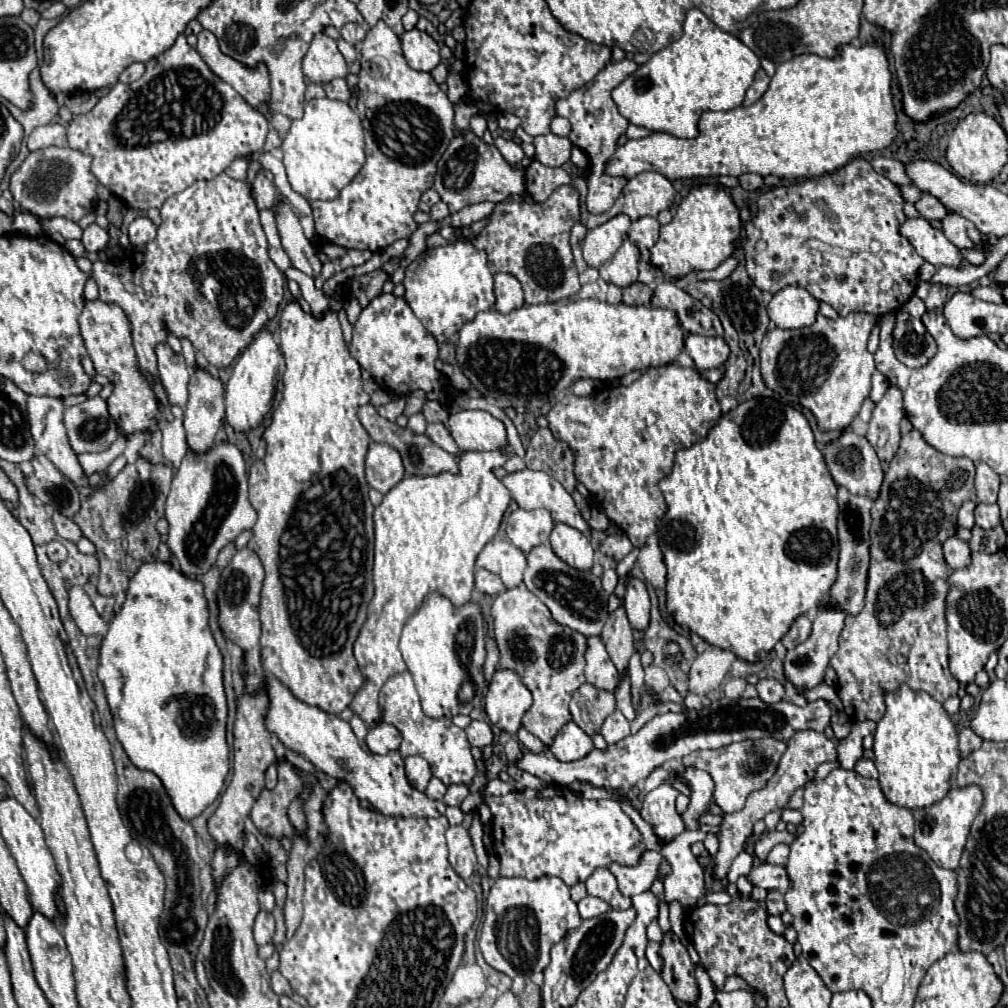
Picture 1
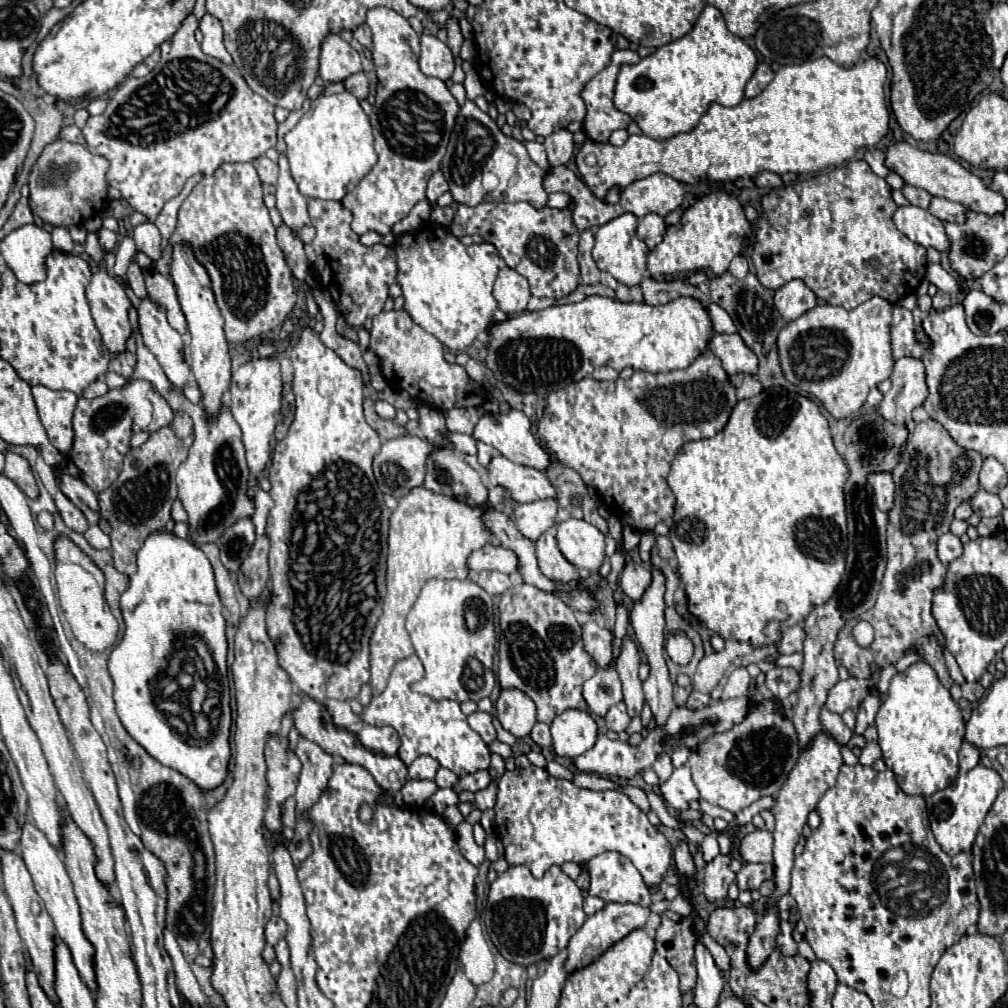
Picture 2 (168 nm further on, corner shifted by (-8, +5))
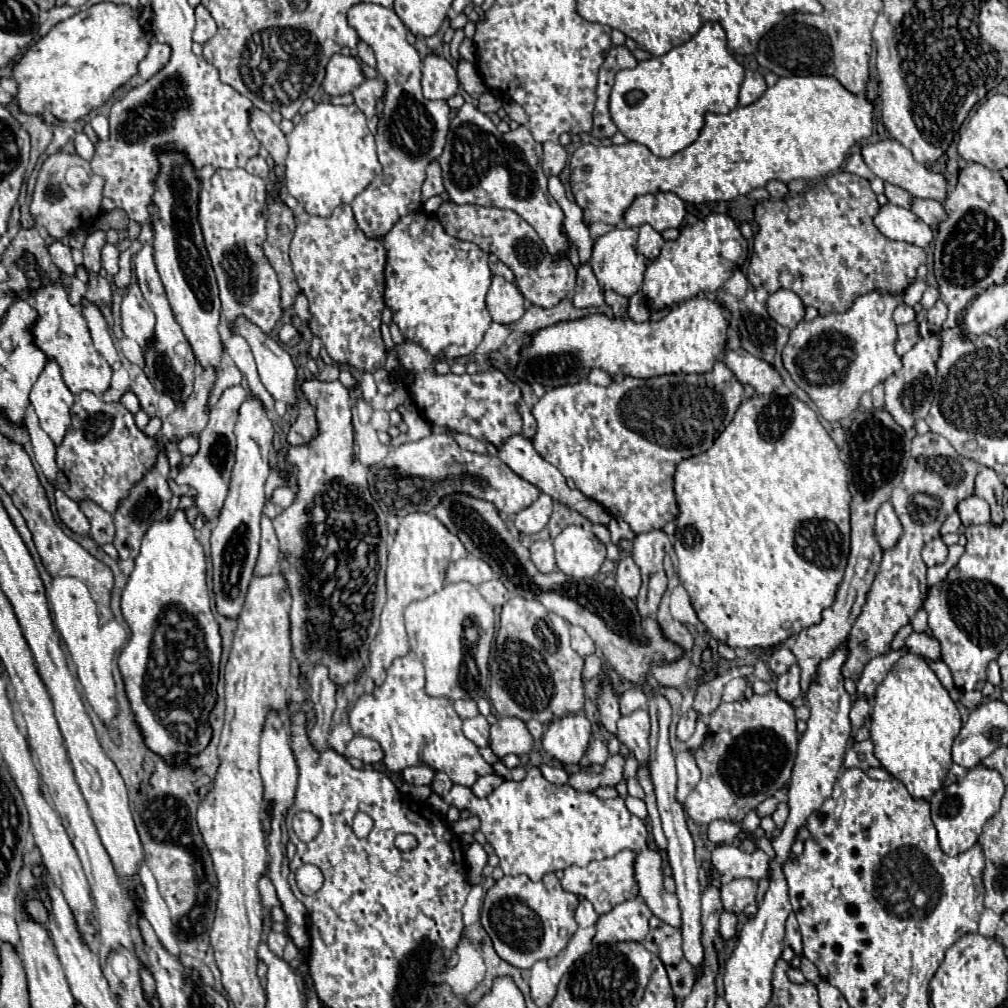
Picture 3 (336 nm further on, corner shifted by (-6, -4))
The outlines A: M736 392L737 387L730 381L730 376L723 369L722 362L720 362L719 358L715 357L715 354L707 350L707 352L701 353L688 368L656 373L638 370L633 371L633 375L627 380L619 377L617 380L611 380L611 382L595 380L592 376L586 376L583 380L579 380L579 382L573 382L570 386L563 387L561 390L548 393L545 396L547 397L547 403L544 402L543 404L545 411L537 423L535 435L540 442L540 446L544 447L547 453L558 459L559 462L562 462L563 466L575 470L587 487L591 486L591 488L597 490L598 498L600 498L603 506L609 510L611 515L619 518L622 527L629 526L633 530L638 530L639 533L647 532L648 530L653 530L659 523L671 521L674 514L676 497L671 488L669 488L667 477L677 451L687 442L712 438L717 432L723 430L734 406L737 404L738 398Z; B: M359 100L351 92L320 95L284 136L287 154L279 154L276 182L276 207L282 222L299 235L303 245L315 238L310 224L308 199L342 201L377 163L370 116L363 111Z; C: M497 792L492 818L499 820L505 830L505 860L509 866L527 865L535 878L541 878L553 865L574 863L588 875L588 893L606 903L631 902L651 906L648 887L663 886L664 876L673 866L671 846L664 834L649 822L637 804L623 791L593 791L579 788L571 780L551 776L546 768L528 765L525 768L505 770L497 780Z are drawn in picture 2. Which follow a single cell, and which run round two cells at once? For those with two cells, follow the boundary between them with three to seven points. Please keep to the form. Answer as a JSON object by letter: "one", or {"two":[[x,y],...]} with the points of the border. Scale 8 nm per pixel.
{"A":"one","B":{"two":[[287,154],[290,175],[298,189],[308,198]]},"C":{"two":[[580,865],[602,851],[618,851],[630,861],[647,887]]}}

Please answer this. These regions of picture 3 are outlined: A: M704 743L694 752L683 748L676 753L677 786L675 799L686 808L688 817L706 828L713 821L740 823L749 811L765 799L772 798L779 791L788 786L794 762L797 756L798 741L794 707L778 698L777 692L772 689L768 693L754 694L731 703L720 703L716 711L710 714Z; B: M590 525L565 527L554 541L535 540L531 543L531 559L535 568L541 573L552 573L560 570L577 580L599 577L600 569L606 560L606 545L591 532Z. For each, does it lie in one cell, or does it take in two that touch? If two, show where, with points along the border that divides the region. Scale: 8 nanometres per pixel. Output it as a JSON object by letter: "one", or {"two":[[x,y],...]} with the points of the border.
{"A":{"two":[[693,752],[692,755],[700,774],[699,780],[684,800],[684,806]]},"B":{"two":[[553,542],[553,556],[558,569]]}}

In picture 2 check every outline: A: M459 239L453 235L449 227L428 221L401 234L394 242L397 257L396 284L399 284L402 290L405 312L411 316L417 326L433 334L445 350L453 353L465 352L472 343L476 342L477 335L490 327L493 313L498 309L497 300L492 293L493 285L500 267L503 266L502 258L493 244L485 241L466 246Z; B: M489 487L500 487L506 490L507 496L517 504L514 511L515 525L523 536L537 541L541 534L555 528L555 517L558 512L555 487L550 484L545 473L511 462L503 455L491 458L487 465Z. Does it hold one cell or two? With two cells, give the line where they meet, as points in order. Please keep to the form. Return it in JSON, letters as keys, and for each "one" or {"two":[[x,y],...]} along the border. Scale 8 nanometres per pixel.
{"A":"one","B":{"two":[[555,498],[544,497],[530,502],[516,503]]}}

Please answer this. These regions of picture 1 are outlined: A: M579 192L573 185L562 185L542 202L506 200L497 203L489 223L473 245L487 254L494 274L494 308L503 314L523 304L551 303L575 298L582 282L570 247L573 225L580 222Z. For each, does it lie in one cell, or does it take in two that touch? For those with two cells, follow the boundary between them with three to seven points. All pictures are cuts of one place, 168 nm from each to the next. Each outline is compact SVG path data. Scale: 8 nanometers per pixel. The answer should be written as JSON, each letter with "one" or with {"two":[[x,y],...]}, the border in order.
{"A":{"two":[[494,274],[500,271],[512,274],[521,285],[523,300],[526,303]]}}

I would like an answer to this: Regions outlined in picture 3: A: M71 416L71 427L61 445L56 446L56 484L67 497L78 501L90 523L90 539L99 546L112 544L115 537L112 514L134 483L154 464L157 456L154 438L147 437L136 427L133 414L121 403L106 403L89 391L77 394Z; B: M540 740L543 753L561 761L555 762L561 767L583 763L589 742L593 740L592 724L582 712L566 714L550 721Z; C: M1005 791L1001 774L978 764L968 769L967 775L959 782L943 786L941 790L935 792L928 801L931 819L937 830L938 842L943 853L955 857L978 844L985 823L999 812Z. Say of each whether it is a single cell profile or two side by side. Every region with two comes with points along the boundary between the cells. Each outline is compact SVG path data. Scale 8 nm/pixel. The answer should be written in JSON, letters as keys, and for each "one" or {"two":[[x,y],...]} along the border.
{"A":{"two":[[78,502],[82,498],[90,498],[111,514]]},"B":"one","C":"one"}

